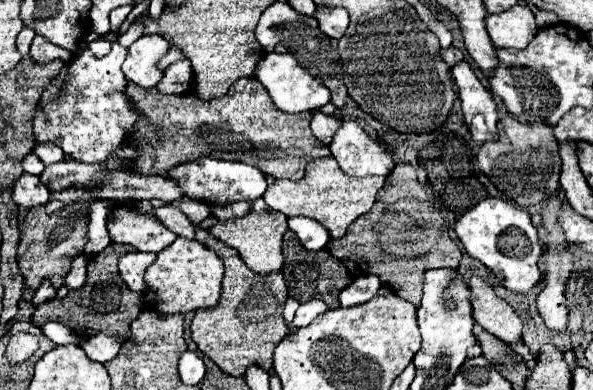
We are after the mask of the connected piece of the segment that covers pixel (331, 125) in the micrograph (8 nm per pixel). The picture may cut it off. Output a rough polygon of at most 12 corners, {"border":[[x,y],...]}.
{"border":[[316,112],[310,128],[322,142],[330,144],[342,120]]}

